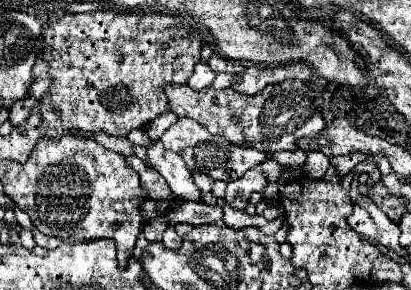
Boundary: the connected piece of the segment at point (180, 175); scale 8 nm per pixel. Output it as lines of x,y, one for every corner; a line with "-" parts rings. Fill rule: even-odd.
152,141
146,149
148,165
158,171
170,185
174,195
186,195
188,199
200,199
200,189
192,181
190,169
184,165
178,153
164,149
160,141

